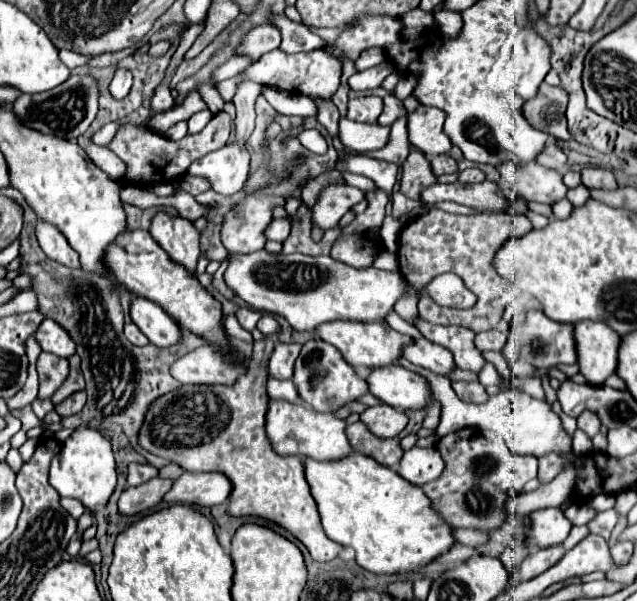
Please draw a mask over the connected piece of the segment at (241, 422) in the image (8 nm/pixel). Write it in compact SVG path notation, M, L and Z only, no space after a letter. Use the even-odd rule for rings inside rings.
M267 335L261 341L255 341L253 345L253 355L249 361L249 371L237 379L233 387L229 385L183 385L177 391L171 391L163 397L159 397L141 427L139 433L139 443L143 449L149 453L169 459L177 465L181 465L185 471L221 471L229 475L233 483L233 493L231 493L231 503L229 503L229 513L235 517L241 515L257 515L265 517L269 521L279 523L287 531L291 531L311 553L315 561L331 561L339 555L341 545L331 541L319 521L319 511L315 505L315 499L309 491L309 483L305 479L305 465L299 457L281 457L271 449L271 443L265 433L265 417L267 417L267 405L269 405L269 395L265 391L265 379L268 375L269 355L273 353L273 347L279 339L277 335Z

